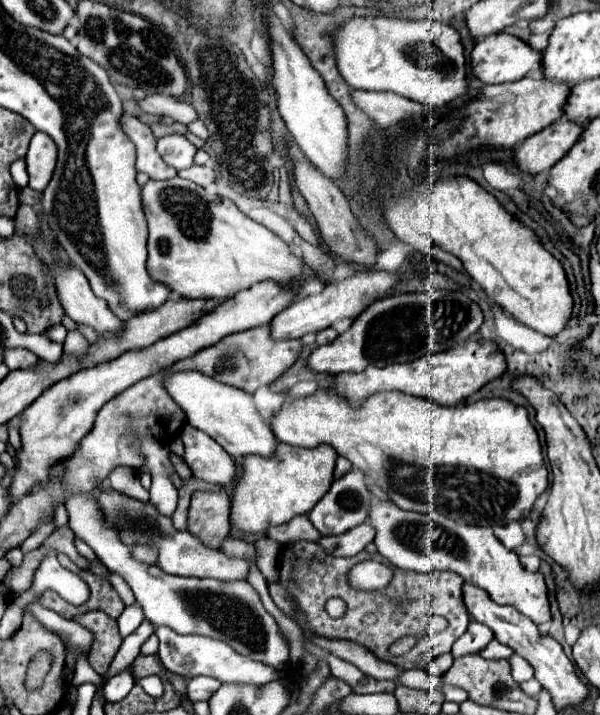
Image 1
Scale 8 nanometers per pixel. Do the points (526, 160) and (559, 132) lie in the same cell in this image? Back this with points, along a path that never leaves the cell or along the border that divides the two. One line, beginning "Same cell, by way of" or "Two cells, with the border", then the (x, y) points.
Same cell, by way of (534, 148), (548, 139)

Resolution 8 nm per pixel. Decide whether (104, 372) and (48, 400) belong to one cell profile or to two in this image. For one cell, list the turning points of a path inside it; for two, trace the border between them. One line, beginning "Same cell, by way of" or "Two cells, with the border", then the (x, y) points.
Same cell, by way of (75, 386)

